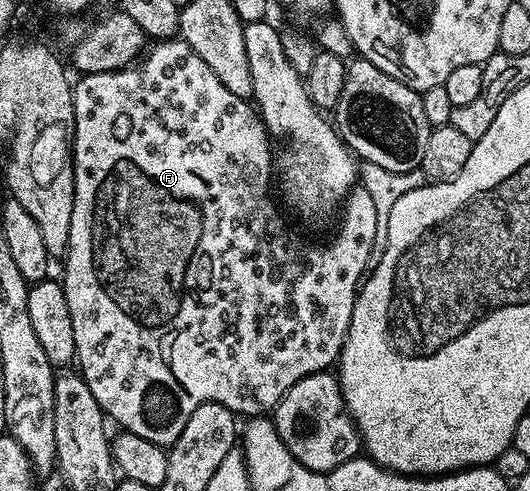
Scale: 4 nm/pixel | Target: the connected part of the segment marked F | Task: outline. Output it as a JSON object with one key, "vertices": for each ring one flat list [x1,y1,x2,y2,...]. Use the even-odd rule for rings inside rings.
{"vertices":[[171,38,169,40,159,40,149,45,148,51,137,62,128,68,121,68,115,72,101,72,100,74,82,74,77,77,74,89,74,122,72,125,72,147,74,150,74,205,72,206,72,226,68,230,68,246,64,263,66,263,66,273,60,276,60,283,64,294,68,298,68,311,72,314,72,334,76,338,76,368,88,382,88,390,92,390,96,402,100,402,103,413,111,421,114,420,119,425,121,431,131,432,140,438,148,438,148,442,156,442,163,446,169,446,180,438,180,430,188,423,188,418,192,418,192,410,201,404,219,404,224,406,229,412,241,414,243,417,253,418,269,413,275,406,282,401,284,394,300,382,300,378,308,378,317,372,325,372,337,361,339,354,342,352,342,343,346,337,346,331,352,318,352,306,354,298,358,294,359,287,364,279,364,273,371,263,372,257,376,252,374,242,376,232,376,209,372,203,372,194,361,186,351,188,344,201,344,207,341,209,340,217,342,221,338,224,338,229,334,232,334,237,327,244,313,244,310,240,301,240,292,229,286,225,284,217,278,213,278,208,274,205,274,200,270,197,270,188,272,192,272,177,276,172,276,152,270,149,272,137,266,131,266,123,263,122,261,115,256,111,255,105,250,100,242,100,216,74,212,74,212,69,204,63,204,58,196,54,181,38]]}

